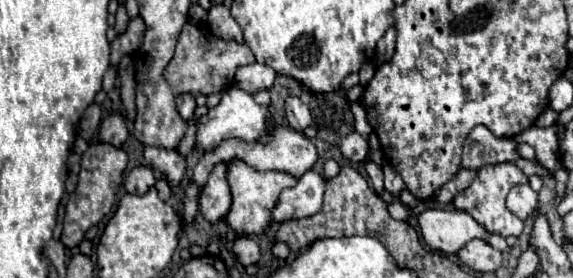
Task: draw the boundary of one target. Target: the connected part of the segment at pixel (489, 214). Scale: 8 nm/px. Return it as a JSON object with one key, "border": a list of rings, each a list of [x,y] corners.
{"border":[[[514,161],[484,165],[482,169],[478,169],[474,181],[452,199],[452,205],[456,209],[472,213],[472,217],[476,217],[476,221],[480,221],[490,233],[498,233],[502,237],[510,237],[510,235],[518,237],[522,233],[524,225],[522,225],[522,219],[518,219],[506,207],[506,195],[514,185],[520,185],[520,183],[528,183],[528,177],[522,173],[522,169]]]}

